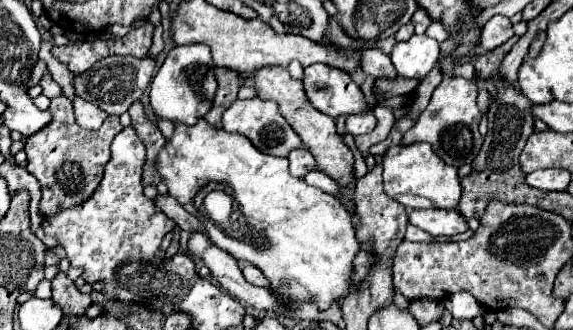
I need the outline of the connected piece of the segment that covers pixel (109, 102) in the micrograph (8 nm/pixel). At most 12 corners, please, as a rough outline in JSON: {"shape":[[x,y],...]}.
{"shape":[[109,56],[73,76],[75,94],[123,114],[155,74],[153,58]]}

